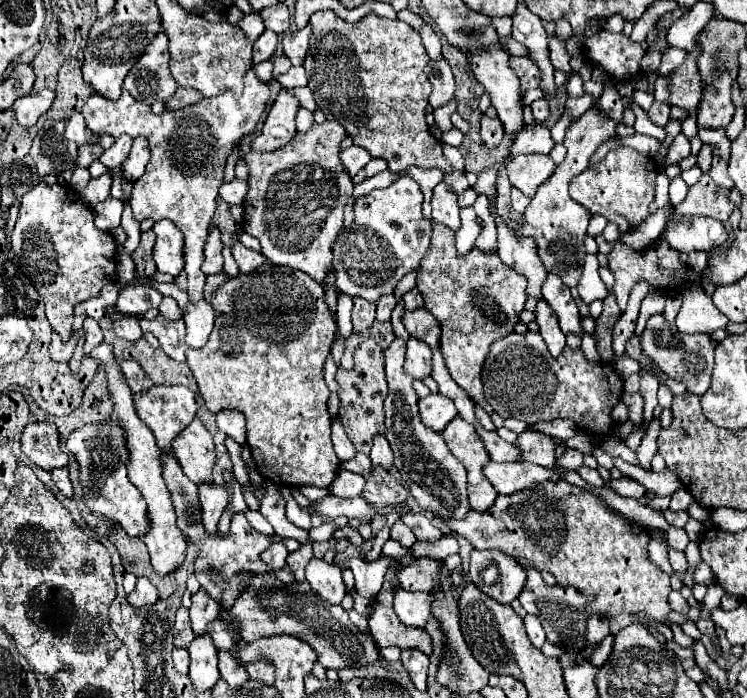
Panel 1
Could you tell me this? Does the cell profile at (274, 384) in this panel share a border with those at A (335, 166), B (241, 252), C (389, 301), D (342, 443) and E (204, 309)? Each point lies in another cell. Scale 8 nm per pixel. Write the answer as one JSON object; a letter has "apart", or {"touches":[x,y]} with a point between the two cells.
{"A":{"touches":[296,269]},"B":{"touches":[252,270]},"C":"apart","D":{"touches":[332,443]},"E":{"touches":[211,329]}}

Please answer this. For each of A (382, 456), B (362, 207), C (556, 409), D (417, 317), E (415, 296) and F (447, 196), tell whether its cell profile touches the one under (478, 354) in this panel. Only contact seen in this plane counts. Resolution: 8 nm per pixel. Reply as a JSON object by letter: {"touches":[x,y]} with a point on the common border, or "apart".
{"A":"apart","B":{"touches":[429,246]},"C":{"touches":[482,368]},"D":{"touches":[437,321]},"E":{"touches":[421,294]},"F":{"touches":[443,224]}}

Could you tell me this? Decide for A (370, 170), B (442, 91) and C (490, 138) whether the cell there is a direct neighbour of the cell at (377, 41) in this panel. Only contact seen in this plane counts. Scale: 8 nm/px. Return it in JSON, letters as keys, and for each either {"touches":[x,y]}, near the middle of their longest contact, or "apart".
{"A":{"touches":[382,159]},"B":{"touches":[429,81]},"C":"apart"}

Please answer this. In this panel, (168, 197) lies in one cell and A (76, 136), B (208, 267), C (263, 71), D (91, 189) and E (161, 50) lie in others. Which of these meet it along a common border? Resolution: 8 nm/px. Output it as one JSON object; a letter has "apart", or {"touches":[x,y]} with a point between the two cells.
{"A":{"touches":[87,125]},"B":{"touches":[202,251]},"C":{"touches":[259,78]},"D":"apart","E":{"touches":[135,98]}}

